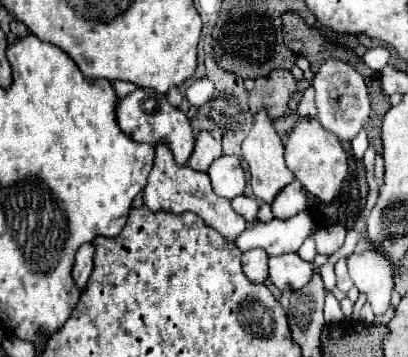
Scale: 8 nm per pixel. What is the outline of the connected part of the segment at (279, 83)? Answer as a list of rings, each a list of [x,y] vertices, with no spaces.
[[[273,70],[269,76],[257,78],[255,88],[249,94],[249,108],[255,114],[259,108],[267,108],[271,118],[285,114],[291,94],[297,90],[297,82],[289,70]]]

